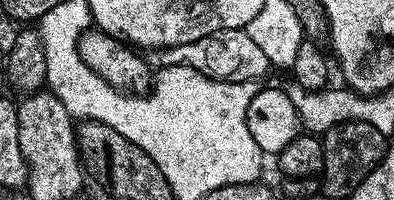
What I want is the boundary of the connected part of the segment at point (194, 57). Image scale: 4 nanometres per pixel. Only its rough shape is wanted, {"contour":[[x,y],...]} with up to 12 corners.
{"contour":[[245,29],[155,49],[149,64],[254,83],[272,69]]}

